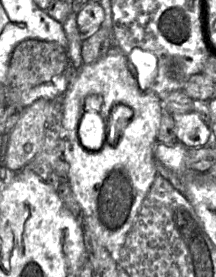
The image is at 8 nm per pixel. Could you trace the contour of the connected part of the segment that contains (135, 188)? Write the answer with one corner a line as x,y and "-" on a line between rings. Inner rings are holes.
113,45
98,61
83,64
71,74
60,104
65,143
62,159
69,165
69,183
73,195
80,205
84,224
87,224
103,247
116,254
124,245
158,174
154,149
164,114
162,100
140,88
126,56
-
86,111
98,113
102,117
106,127
106,139
110,124
113,124
116,133
121,130
121,136
115,146
106,139
98,151
90,151
82,145
79,124

